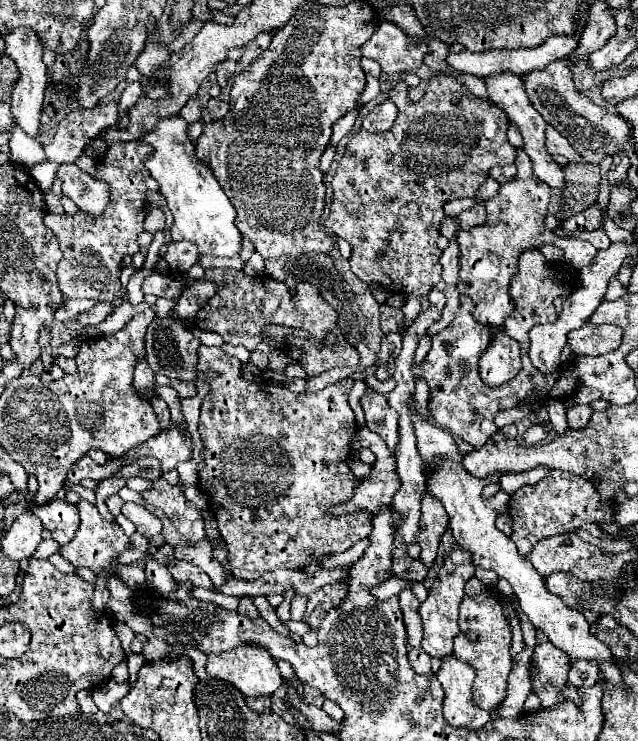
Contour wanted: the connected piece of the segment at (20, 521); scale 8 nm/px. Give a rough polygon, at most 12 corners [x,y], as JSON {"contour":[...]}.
{"contour":[[17,515],[1,551],[13,561],[31,557],[41,543],[41,519]]}

